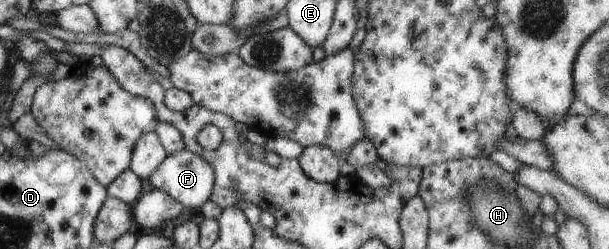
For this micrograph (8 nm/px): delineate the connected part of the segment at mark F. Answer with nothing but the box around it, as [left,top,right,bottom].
[147,149,214,212]

